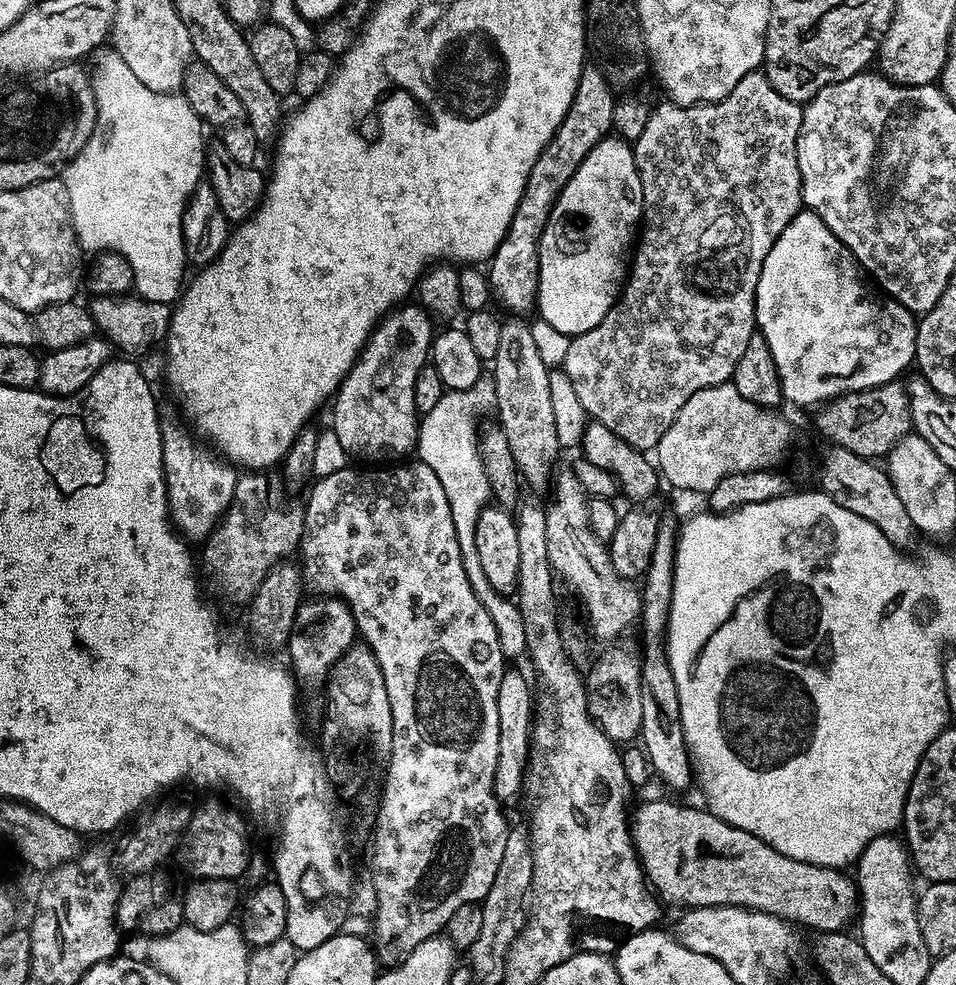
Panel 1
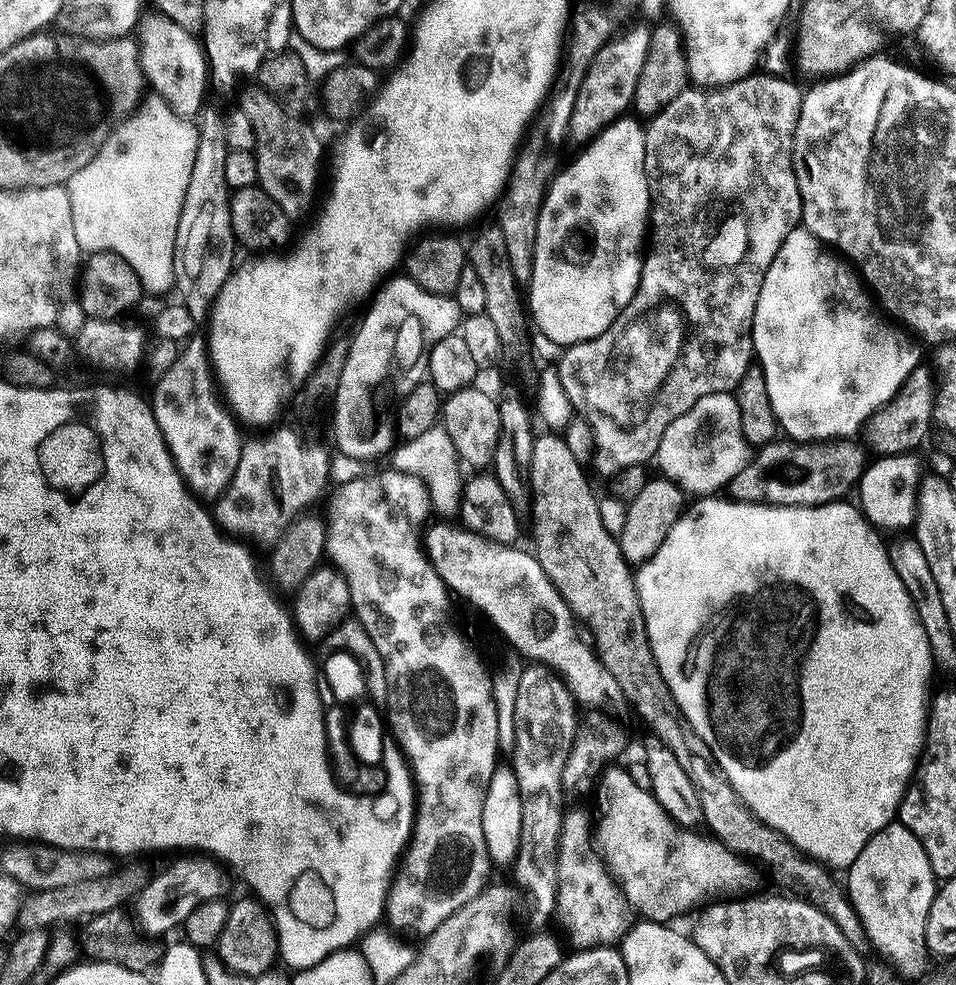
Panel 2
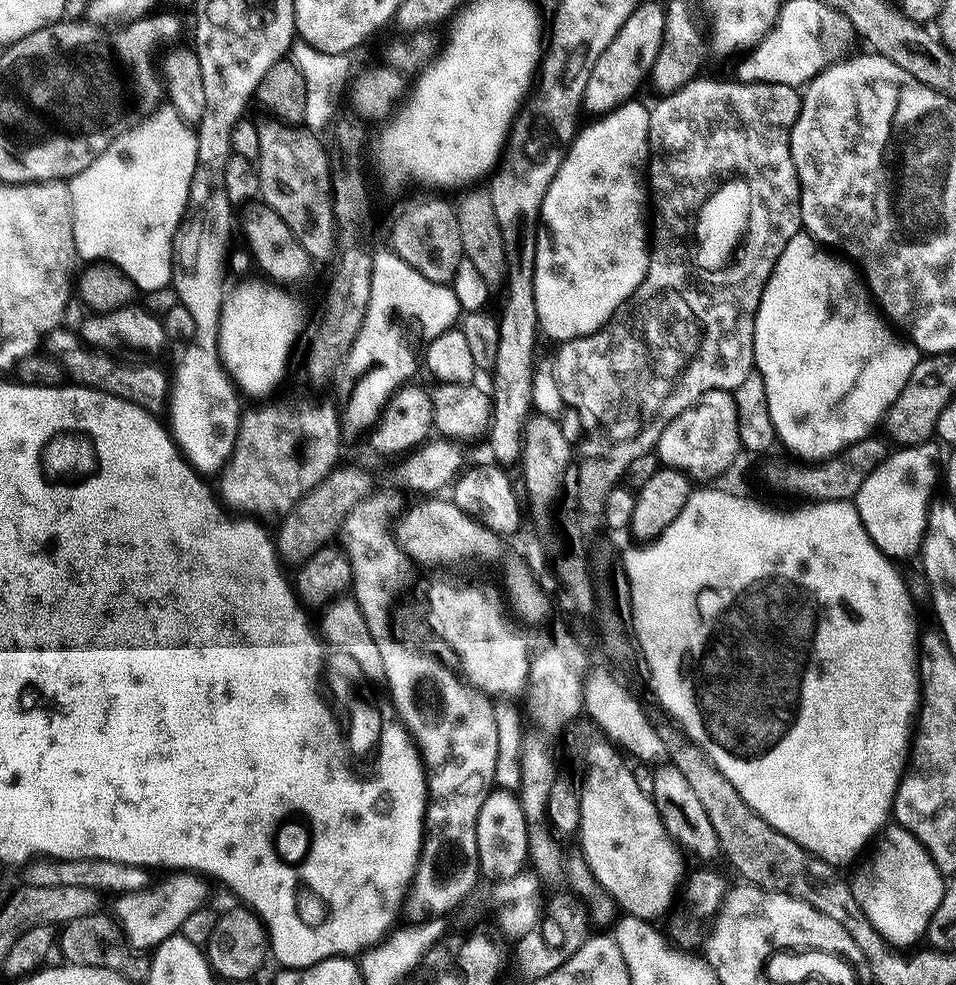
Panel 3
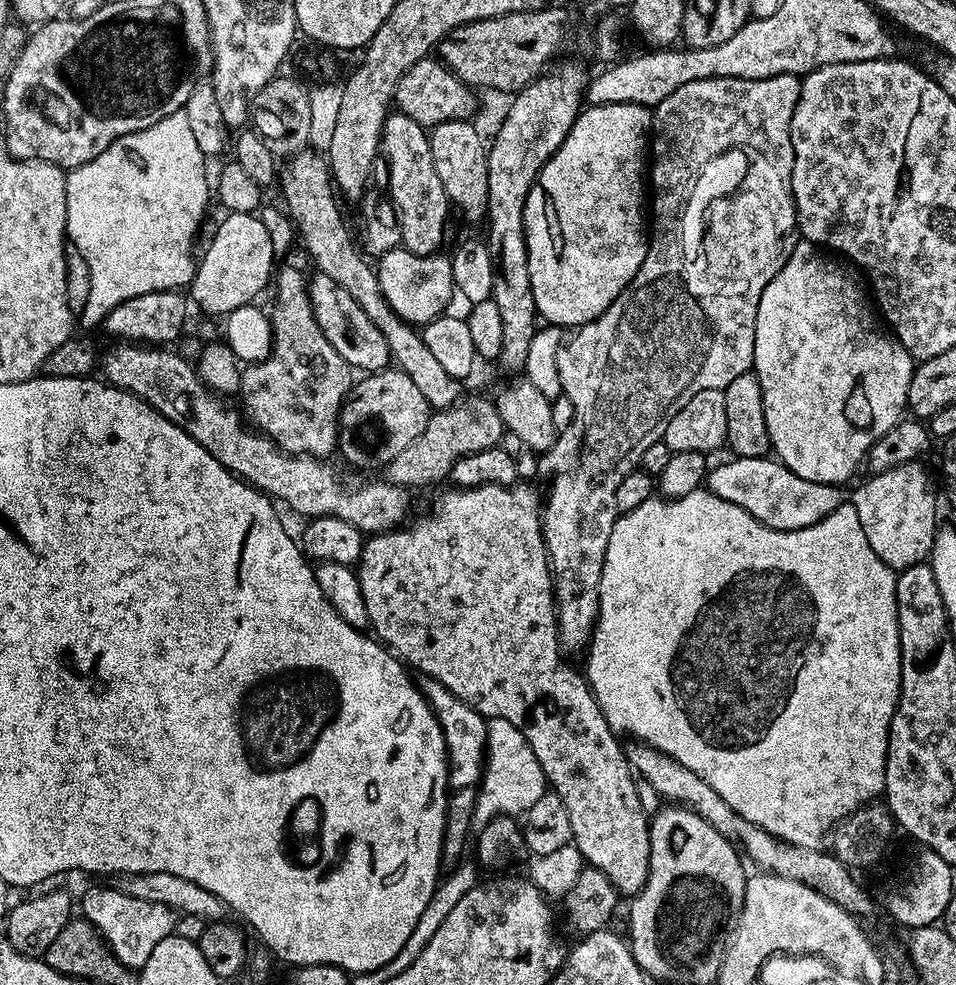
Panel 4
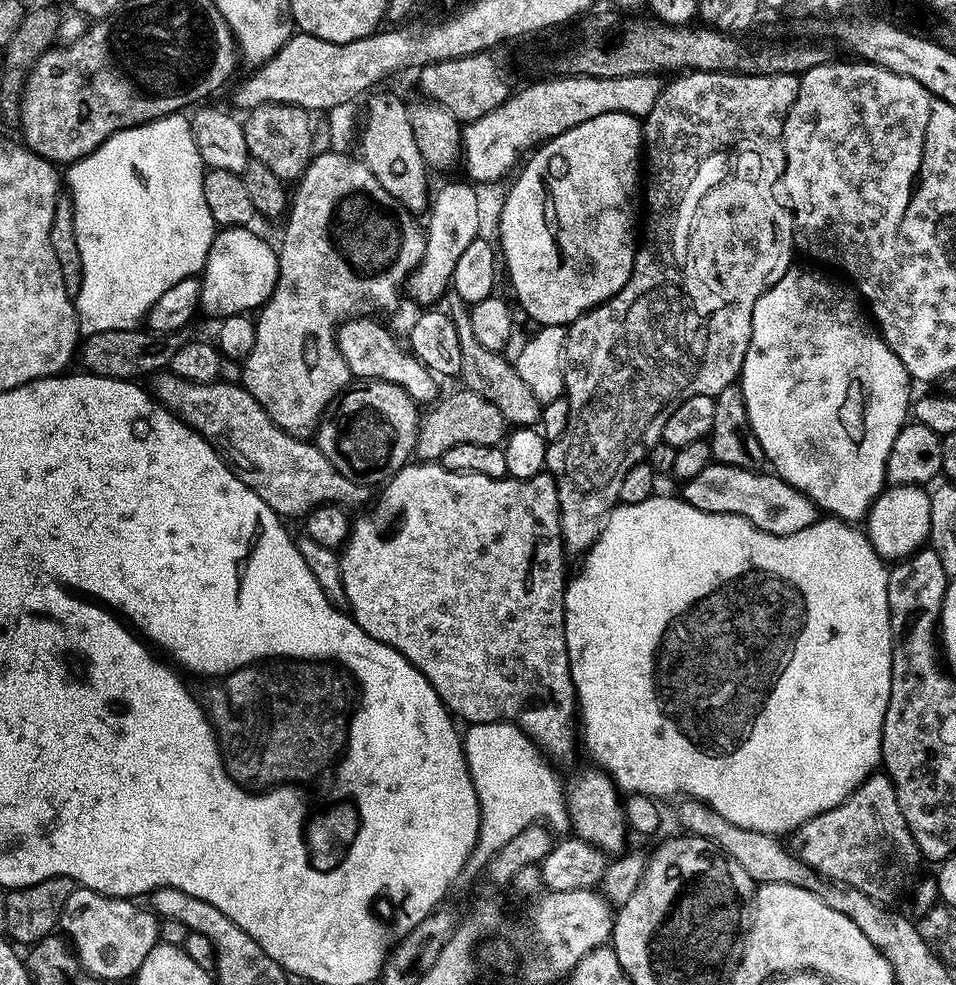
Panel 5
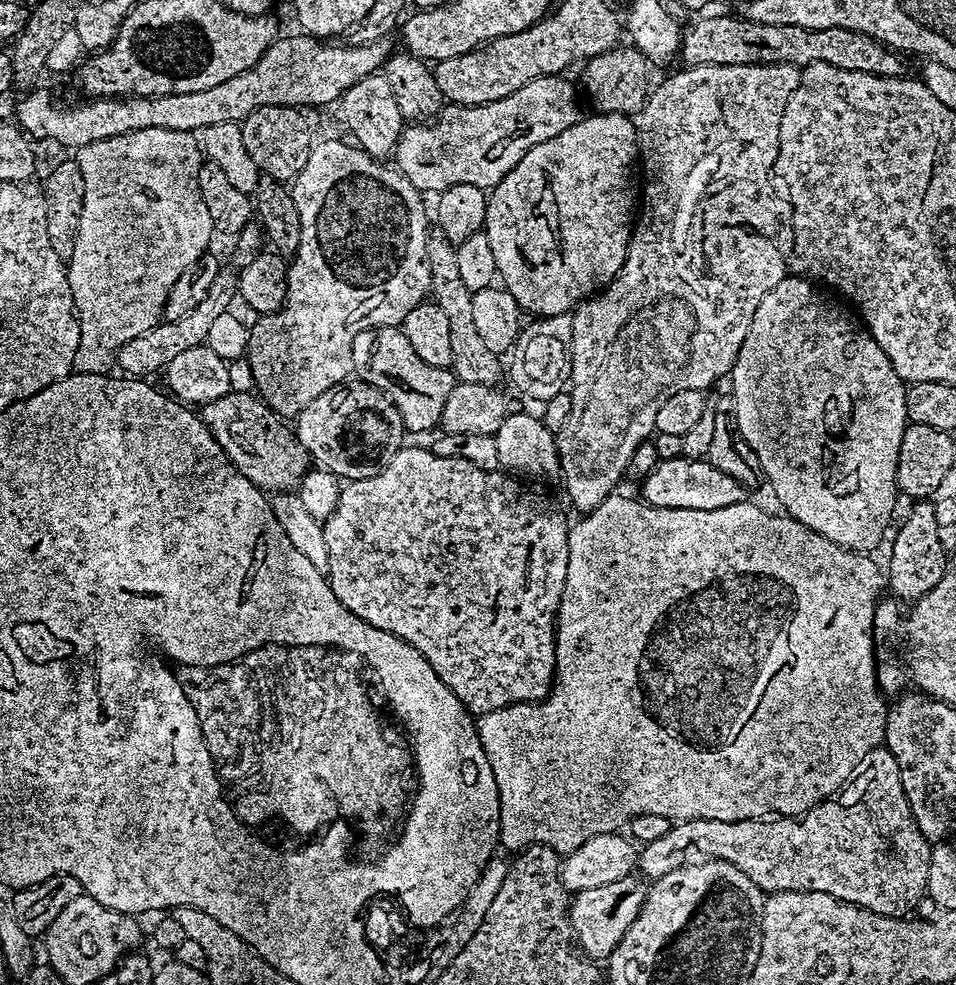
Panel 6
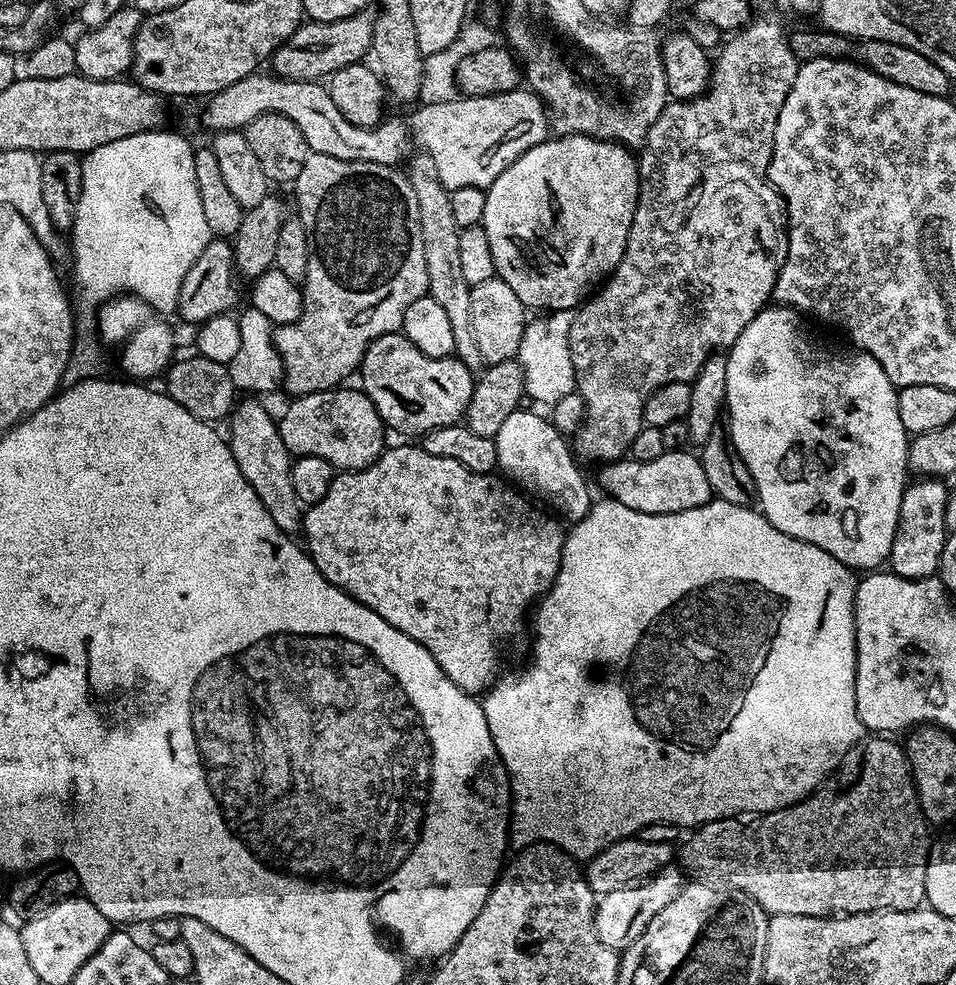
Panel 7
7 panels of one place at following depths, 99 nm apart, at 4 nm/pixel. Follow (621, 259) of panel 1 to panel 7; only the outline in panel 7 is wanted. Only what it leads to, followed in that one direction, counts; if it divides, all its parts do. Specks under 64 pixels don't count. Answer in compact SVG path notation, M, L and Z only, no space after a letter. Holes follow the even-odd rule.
M556 136L544 141L543 144L526 150L506 170L498 174L494 183L488 185L484 197L486 210L482 226L486 230L486 239L490 241L490 254L494 254L496 276L524 303L525 309L536 310L572 310L577 307L593 291L592 284L601 281L616 271L618 262L626 250L626 238L630 234L630 226L634 222L634 210L640 193L640 165L637 157L624 145L611 140L596 140L592 136Z

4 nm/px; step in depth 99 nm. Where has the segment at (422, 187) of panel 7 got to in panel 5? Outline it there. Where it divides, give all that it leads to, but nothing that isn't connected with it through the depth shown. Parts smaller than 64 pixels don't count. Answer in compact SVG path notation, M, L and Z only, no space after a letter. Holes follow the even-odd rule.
M452 294L447 297L447 300L446 311L458 330L458 346L462 346L462 366L459 379L464 380L463 387L469 392L476 392L482 398L494 402L494 406L498 406L498 410L502 410L505 421L509 425L517 428L539 425L542 406L538 402L538 398L534 398L530 386L526 386L526 382L522 382L522 378L518 378L515 363L509 357L507 360L507 355L494 350L486 350L486 346L482 346L482 342L478 342L478 338L474 338L474 329L470 326L468 317L470 308L462 298Z

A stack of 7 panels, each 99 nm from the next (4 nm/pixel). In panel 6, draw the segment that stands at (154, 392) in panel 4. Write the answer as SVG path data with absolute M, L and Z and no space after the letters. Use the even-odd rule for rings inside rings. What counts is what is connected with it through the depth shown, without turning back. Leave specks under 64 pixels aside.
M230 391L222 398L203 405L198 412L200 421L222 446L230 462L242 475L250 478L265 494L296 492L302 478L308 473L310 457L298 442L295 431L269 408L259 395L252 392Z

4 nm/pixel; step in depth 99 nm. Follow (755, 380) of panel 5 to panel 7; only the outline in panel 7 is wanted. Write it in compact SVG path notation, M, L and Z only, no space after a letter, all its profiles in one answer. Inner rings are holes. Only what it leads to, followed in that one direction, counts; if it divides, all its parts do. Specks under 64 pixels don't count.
M765 306L761 308L750 326L738 334L726 355L726 390L724 403L726 405L726 431L732 438L736 453L742 458L754 478L756 500L759 511L782 534L790 534L790 538L798 538L802 542L810 542L826 554L838 558L847 568L853 570L876 570L887 561L890 550L894 546L894 530L898 526L898 510L902 506L902 494L910 480L908 466L908 446L910 434L902 426L902 418L898 418L898 391L896 385L886 378L886 370L868 352L851 350L839 352L836 348L827 348L819 344L810 333L804 329L801 313L795 308L783 306Z

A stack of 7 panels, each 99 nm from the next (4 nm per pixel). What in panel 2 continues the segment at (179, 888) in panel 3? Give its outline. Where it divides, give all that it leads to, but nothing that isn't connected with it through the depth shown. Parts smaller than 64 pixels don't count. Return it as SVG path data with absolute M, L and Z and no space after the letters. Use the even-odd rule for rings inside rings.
M184 854L181 860L173 862L169 868L164 868L156 877L154 875L149 879L143 889L135 897L136 912L135 919L138 921L139 927L158 936L162 932L168 932L172 927L183 925L184 920L190 914L190 910L194 910L194 906L201 900L215 900L223 897L224 887L227 886L228 880L224 877L224 872L212 860L207 860L204 856L190 856L194 854Z

